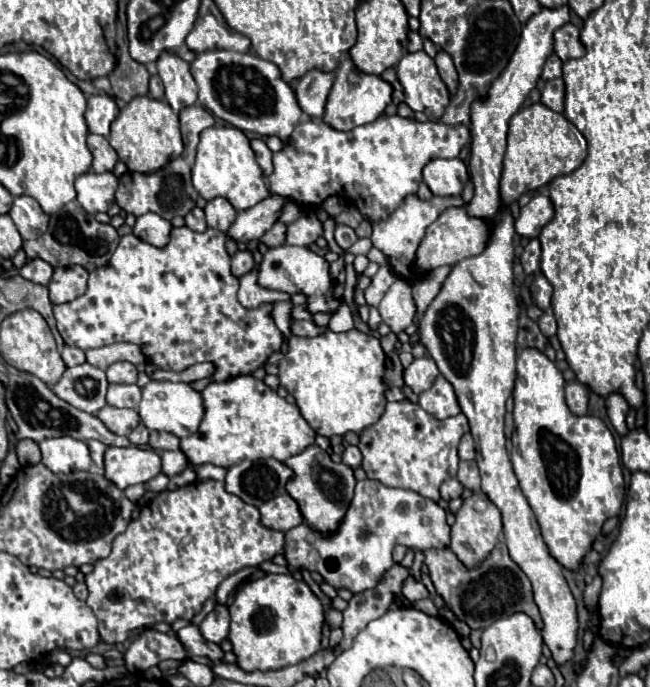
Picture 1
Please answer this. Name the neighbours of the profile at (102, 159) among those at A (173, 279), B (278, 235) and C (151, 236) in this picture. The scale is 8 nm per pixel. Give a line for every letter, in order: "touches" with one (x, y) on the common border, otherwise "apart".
A: apart
B: apart
C: apart

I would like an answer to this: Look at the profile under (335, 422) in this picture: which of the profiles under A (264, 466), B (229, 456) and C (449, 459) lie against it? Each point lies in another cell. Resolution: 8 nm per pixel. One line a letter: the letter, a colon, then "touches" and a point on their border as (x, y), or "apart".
A: apart
B: touches (305, 420)
C: touches (376, 421)

